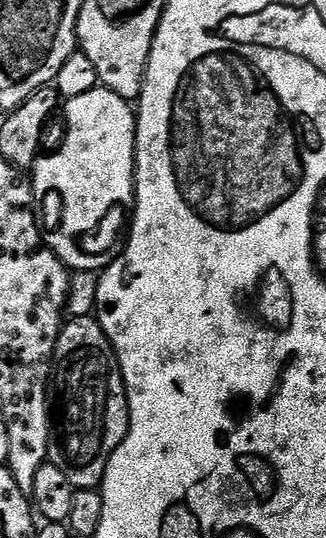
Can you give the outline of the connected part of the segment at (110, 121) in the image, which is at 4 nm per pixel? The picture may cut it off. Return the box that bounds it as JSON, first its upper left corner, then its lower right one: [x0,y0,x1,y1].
[30,86,136,274]

